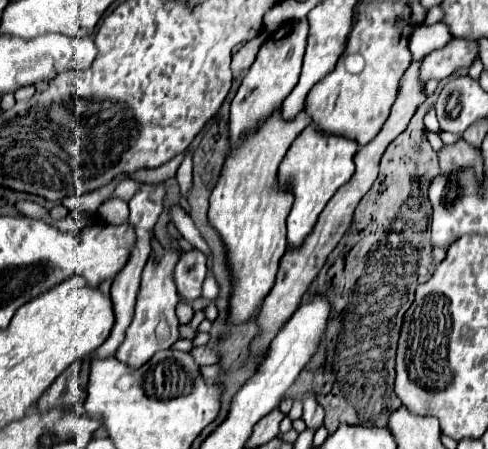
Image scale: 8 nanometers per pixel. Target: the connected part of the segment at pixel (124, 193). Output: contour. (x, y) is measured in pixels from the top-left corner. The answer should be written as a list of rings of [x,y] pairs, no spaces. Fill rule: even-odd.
[[[125,179],[115,187],[115,193],[111,195],[111,197],[119,197],[119,199],[125,199],[125,201],[129,201],[131,197],[133,197],[133,193],[135,191],[139,191],[139,187],[143,187],[143,183],[139,183],[139,181],[133,181],[133,179],[129,179],[131,183],[125,183]]]

